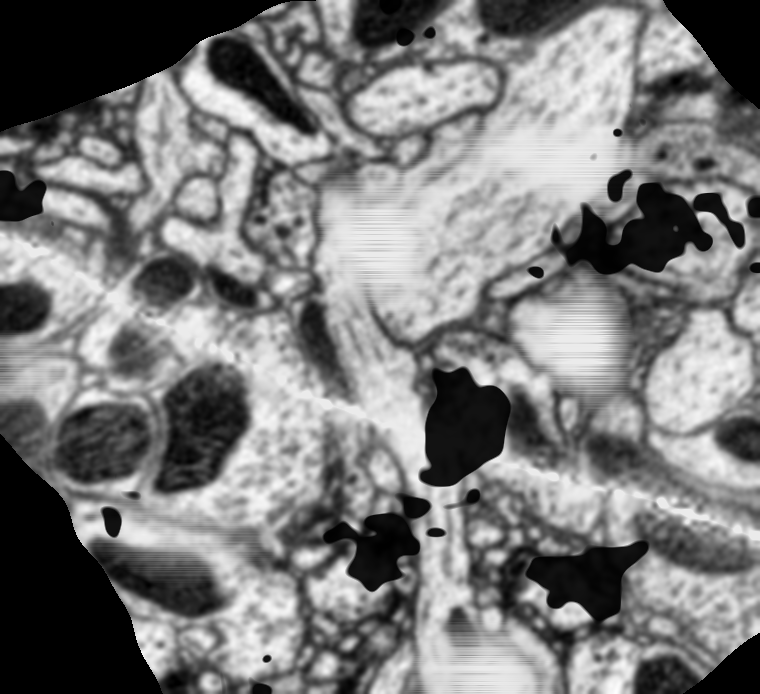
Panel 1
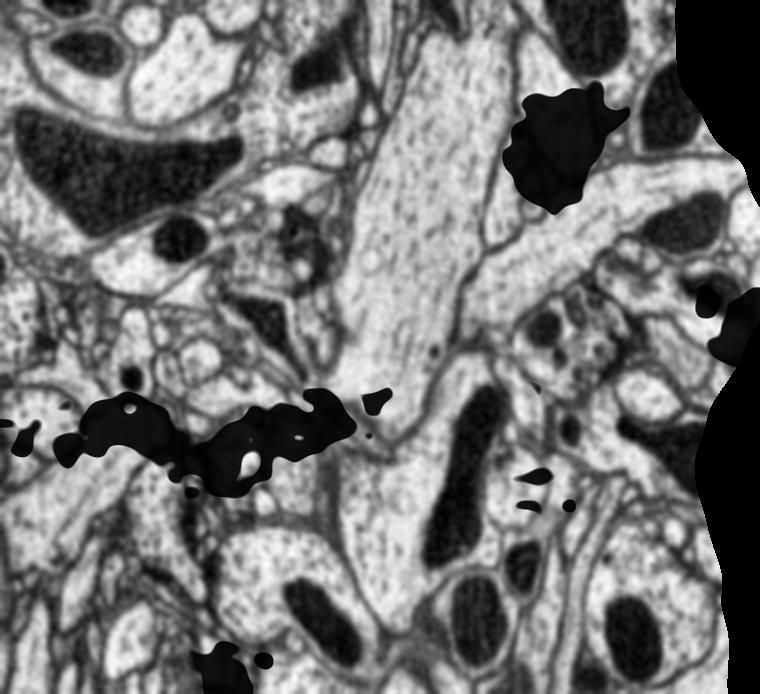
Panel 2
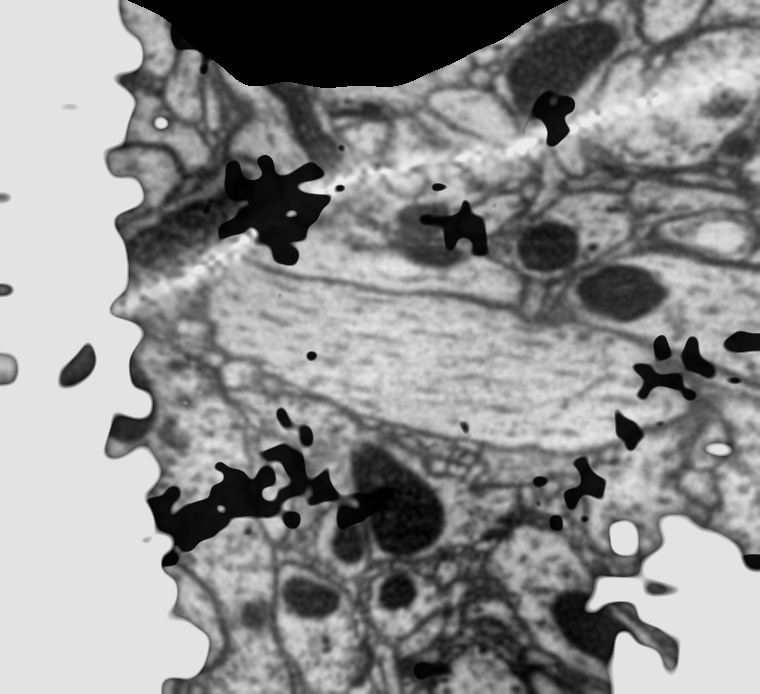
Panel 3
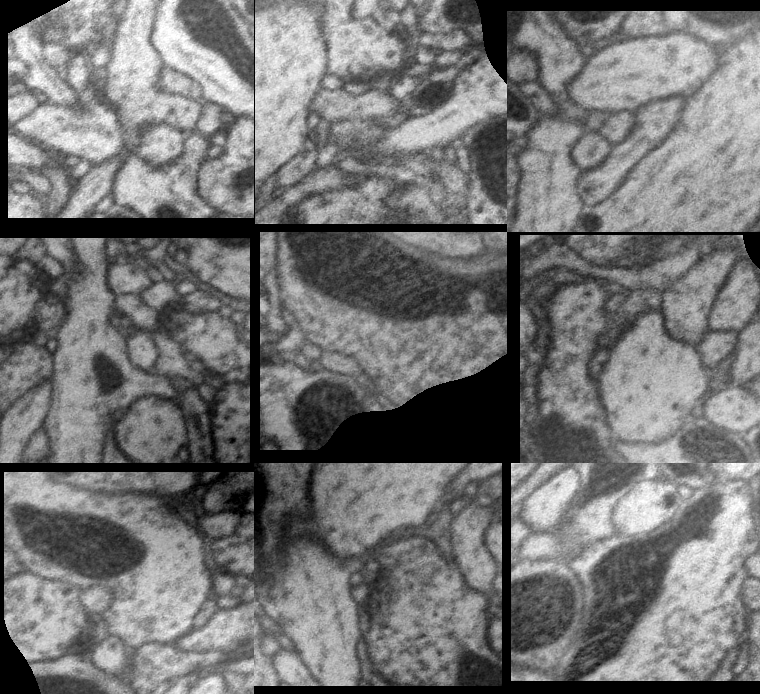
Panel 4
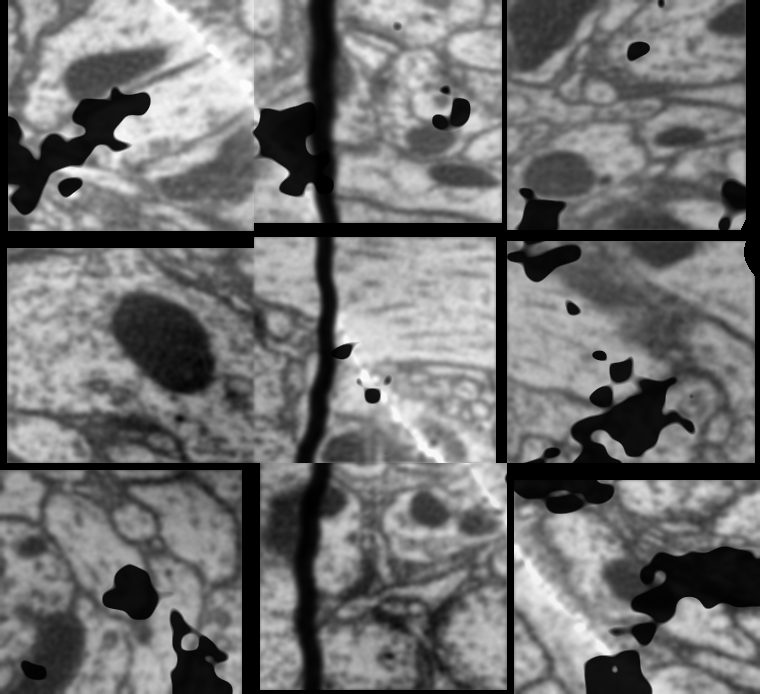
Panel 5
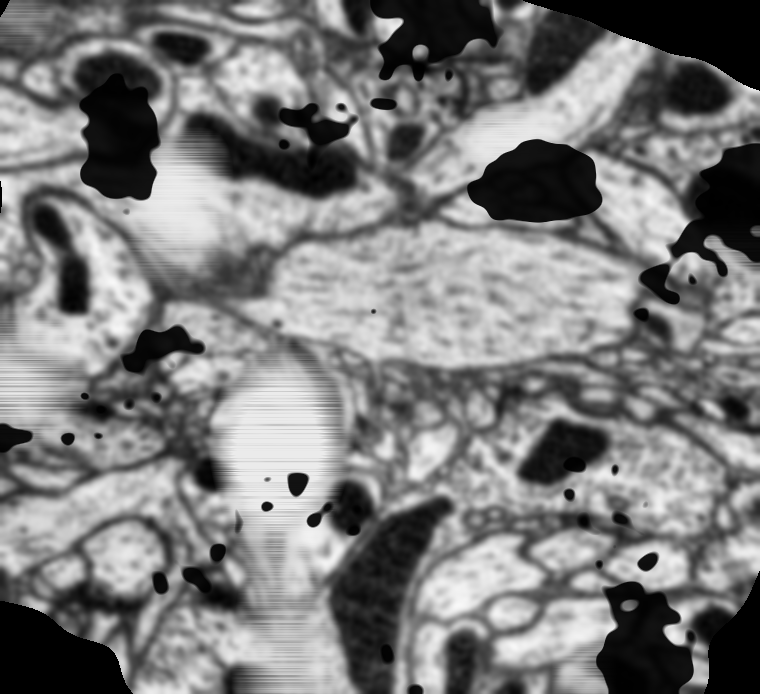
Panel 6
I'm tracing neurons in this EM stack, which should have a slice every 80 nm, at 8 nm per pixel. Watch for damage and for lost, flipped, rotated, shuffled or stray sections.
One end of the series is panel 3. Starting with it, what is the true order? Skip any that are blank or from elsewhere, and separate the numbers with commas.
3, 5, 6, 2, 4, 1

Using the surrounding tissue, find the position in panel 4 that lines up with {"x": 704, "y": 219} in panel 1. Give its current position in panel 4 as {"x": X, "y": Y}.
{"x": 373, "y": 202}

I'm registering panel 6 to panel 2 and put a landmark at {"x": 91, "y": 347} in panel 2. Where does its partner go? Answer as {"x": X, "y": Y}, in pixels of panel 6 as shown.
{"x": 228, "y": 537}

